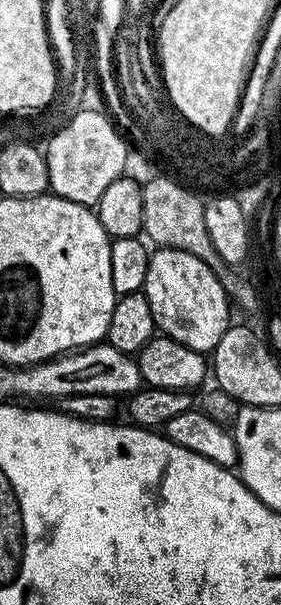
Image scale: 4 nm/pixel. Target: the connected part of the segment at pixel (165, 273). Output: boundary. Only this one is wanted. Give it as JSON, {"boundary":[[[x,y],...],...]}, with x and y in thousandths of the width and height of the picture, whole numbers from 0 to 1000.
{"boundary":[[[544,412],[527,430],[505,483],[520,496],[534,496],[534,516],[548,516],[559,547],[623,565],[662,569],[680,579],[765,579],[776,562],[790,562],[811,545],[815,489],[737,436],[676,417]]]}

